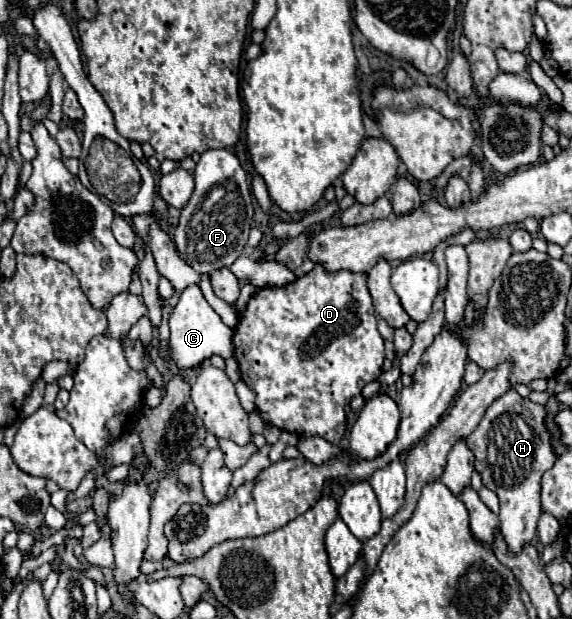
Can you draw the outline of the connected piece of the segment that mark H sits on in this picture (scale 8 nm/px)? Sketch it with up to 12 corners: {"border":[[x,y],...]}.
{"border":[[509,389],[467,437],[511,555],[555,463],[543,405]]}

